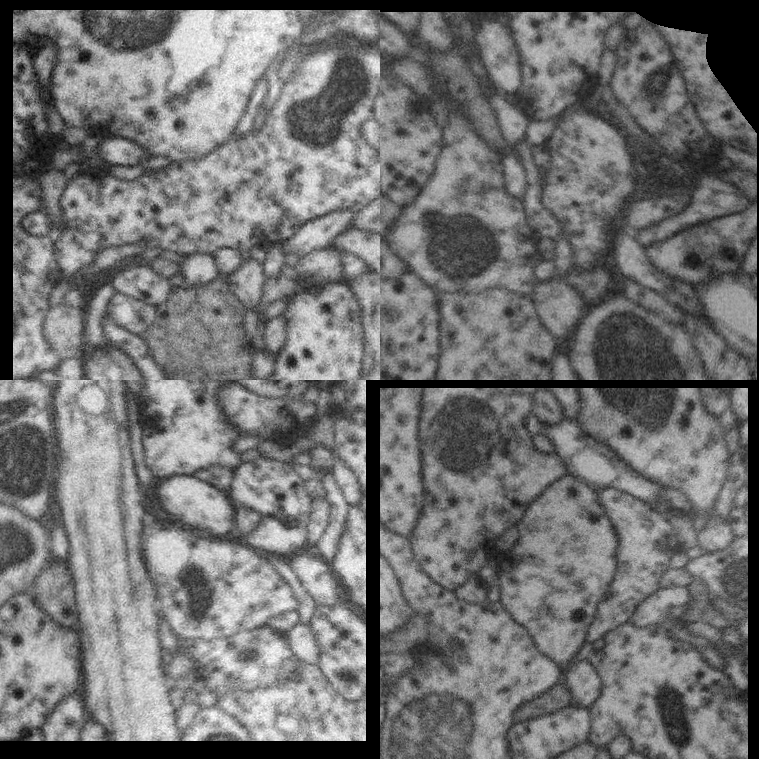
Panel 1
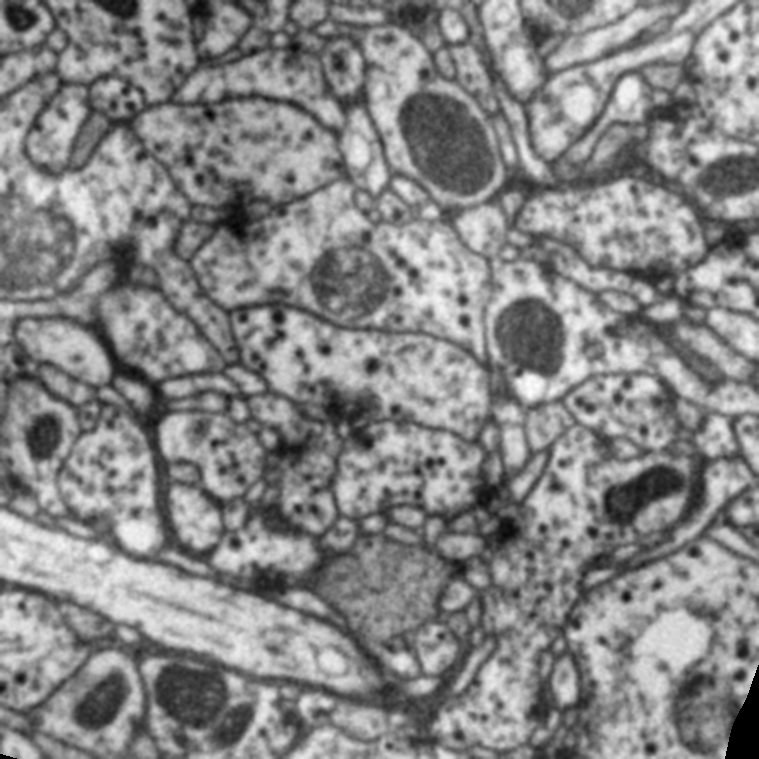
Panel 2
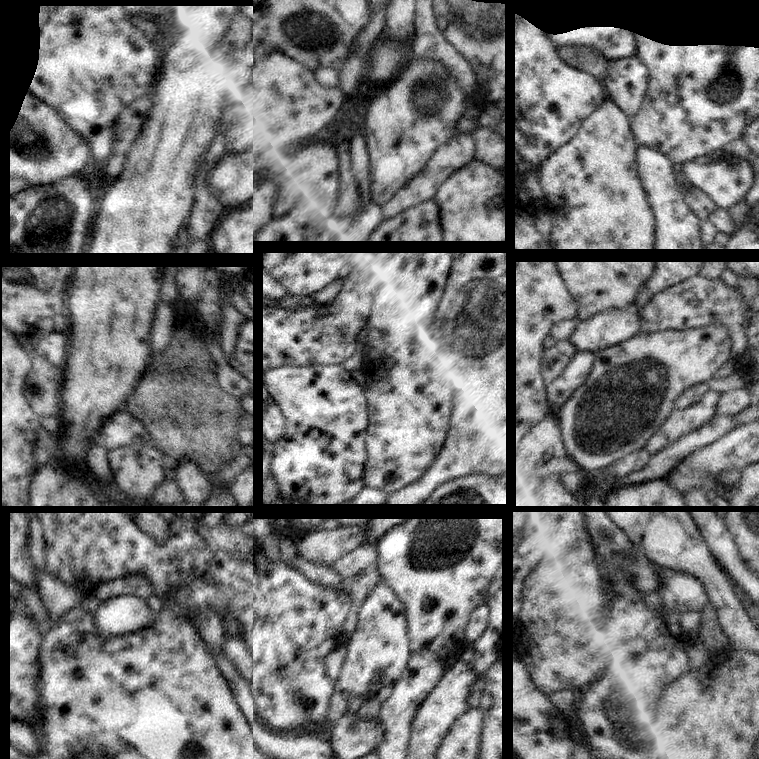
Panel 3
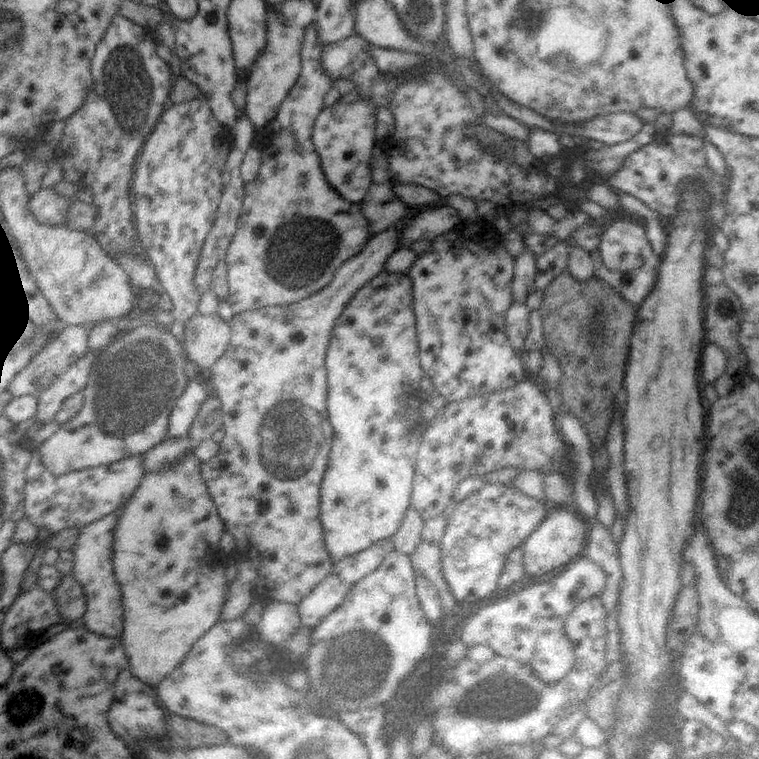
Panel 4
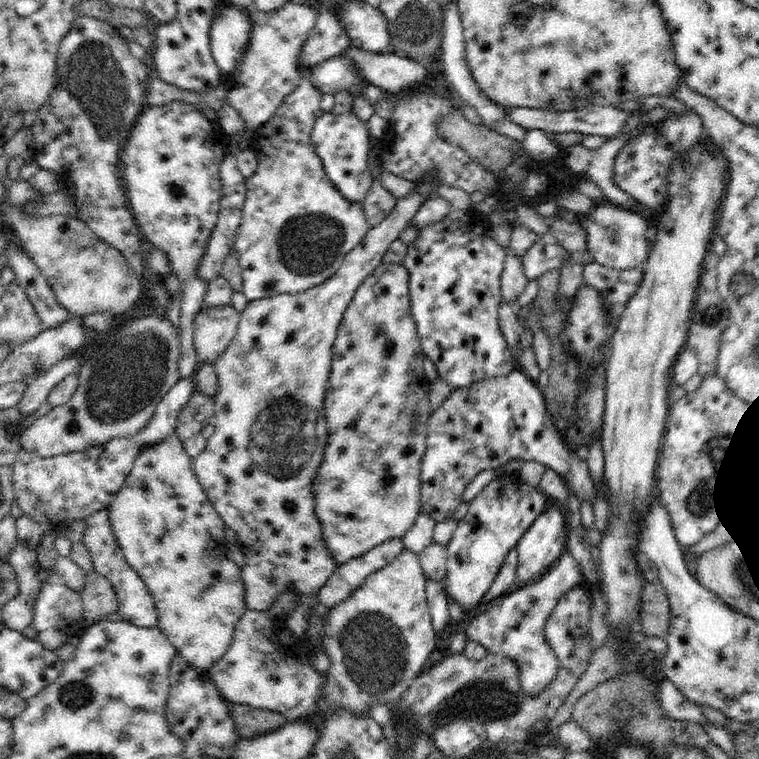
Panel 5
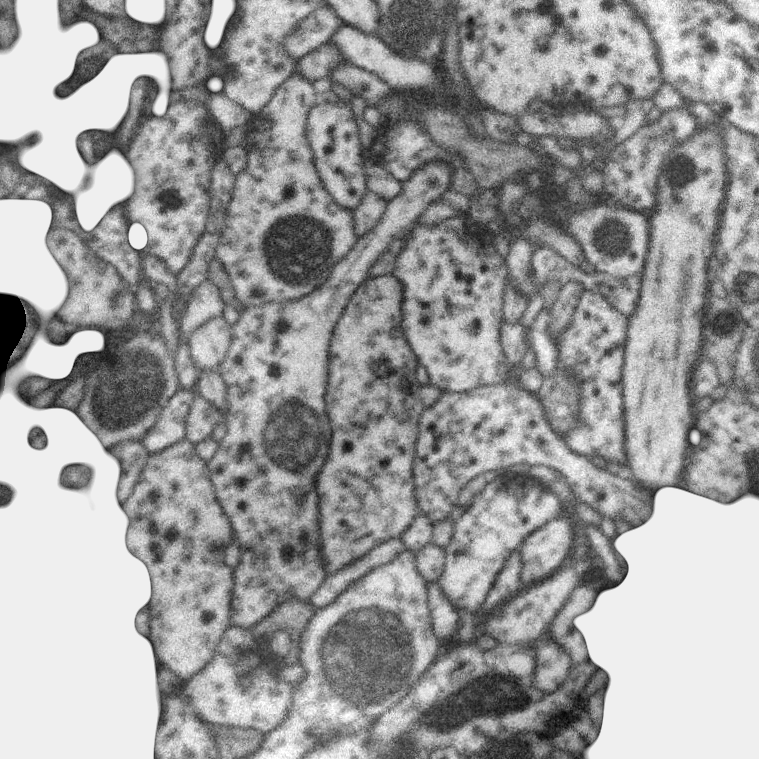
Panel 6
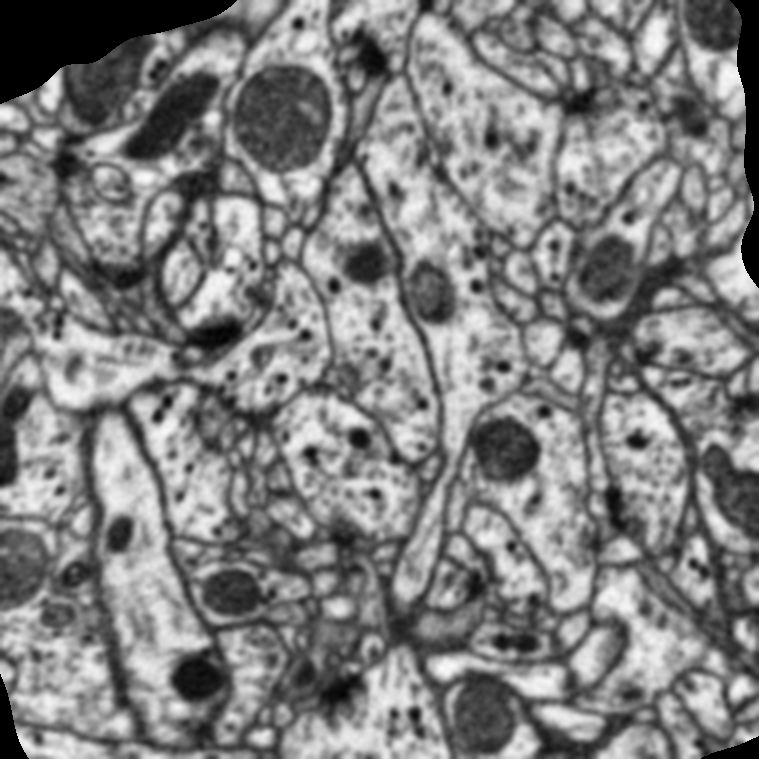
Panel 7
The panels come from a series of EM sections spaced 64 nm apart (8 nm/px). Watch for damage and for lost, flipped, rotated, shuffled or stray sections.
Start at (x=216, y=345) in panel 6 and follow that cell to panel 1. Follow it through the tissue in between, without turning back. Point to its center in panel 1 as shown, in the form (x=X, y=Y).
(x=560, y=309)

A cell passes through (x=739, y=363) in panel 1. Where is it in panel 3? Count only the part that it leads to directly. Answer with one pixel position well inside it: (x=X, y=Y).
(x=679, y=422)

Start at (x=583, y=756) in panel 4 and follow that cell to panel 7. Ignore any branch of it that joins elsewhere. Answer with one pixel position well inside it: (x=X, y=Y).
(x=5, y=115)

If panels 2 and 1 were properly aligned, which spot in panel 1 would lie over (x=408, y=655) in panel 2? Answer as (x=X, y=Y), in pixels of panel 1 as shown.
(x=135, y=308)

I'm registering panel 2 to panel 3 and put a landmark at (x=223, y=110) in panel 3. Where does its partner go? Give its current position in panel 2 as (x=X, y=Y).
(x=77, y=536)

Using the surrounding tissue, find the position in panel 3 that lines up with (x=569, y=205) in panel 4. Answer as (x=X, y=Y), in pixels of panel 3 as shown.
(x=198, y=531)

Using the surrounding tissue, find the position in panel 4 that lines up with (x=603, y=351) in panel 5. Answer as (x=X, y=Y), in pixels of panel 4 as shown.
(x=618, y=355)

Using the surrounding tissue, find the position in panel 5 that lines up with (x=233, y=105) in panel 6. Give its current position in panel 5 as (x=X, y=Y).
(x=236, y=113)

